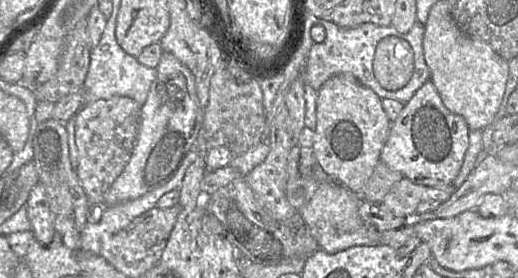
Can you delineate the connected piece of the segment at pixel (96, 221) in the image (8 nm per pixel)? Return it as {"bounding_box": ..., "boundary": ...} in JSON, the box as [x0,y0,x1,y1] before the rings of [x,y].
{"bounding_box":[81,143,197,255],"boundary":[[[195,143],[195,148],[192,148],[192,150],[189,150],[189,152],[187,152],[176,173],[164,185],[152,190],[151,192],[147,193],[142,197],[124,201],[113,206],[103,207],[99,205],[91,205],[91,213],[89,216],[89,220],[85,224],[81,233],[81,249],[85,252],[90,252],[99,255],[101,246],[104,241],[106,241],[108,238],[110,238],[120,230],[127,227],[136,217],[156,207],[157,201],[165,193],[174,189],[180,189],[186,170],[195,161],[196,158],[197,151]]]}

